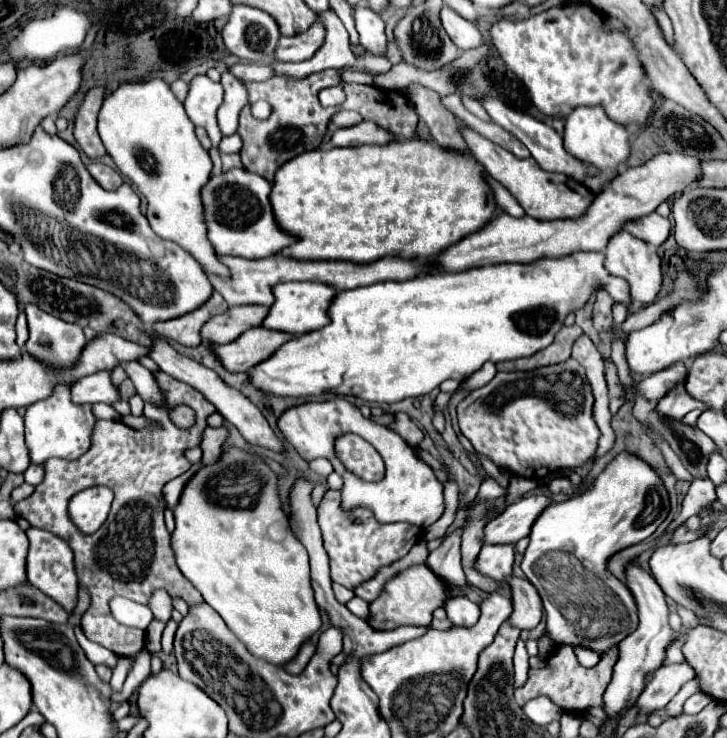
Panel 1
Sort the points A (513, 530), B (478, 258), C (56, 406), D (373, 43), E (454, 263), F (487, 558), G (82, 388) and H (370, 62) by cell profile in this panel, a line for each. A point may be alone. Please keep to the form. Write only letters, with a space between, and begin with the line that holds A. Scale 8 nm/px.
A
B E
C
D
F
G
H

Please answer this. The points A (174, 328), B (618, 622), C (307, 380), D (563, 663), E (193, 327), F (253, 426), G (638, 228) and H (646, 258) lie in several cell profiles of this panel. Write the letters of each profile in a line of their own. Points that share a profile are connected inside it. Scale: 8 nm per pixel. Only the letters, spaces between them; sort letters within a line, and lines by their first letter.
A E
B
C
D
F
G
H

